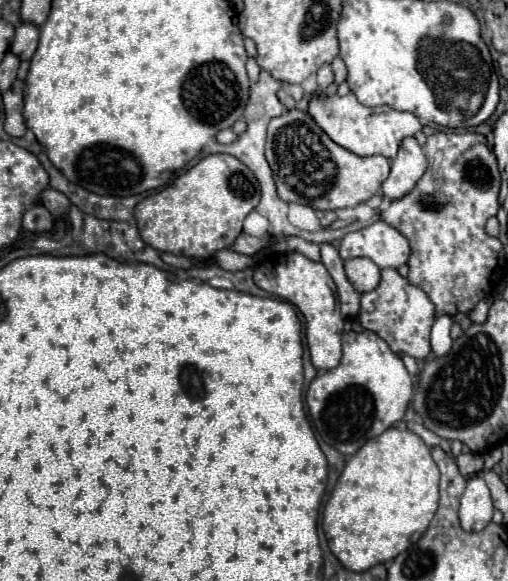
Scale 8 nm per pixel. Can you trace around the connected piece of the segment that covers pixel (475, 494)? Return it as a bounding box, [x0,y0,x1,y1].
[460,474,492,532]

